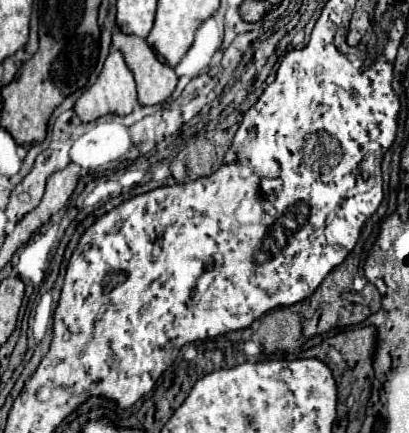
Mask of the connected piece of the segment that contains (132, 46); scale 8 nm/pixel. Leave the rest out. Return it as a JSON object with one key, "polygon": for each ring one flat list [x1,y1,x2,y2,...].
{"polygon":[[113,33,113,47,125,53,125,63,133,69,141,105,157,105,171,97,177,85,175,71,161,63,145,39,137,35]]}

